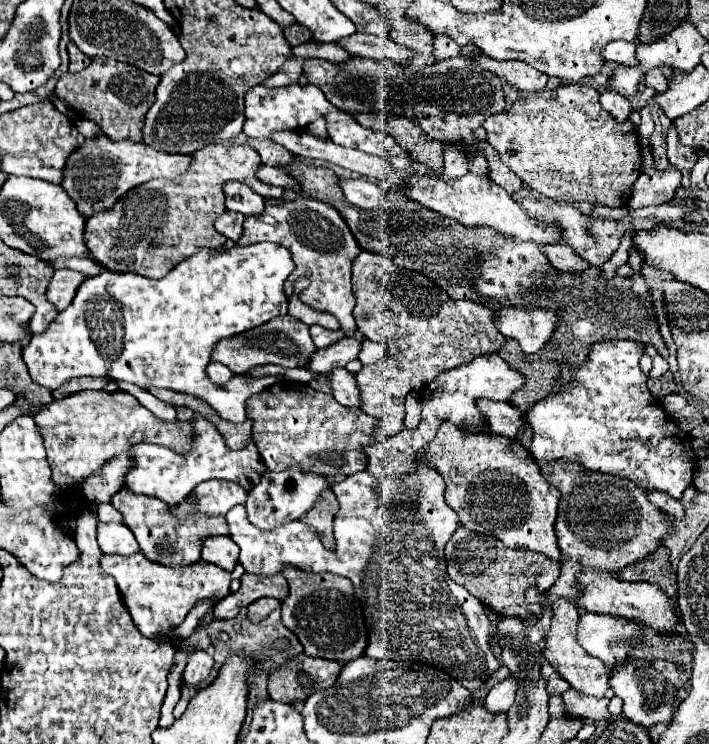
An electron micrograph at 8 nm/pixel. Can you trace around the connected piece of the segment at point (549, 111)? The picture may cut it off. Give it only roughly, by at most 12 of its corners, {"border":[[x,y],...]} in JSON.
{"border":[[589,85],[519,99],[483,127],[557,203],[625,207],[637,127]]}

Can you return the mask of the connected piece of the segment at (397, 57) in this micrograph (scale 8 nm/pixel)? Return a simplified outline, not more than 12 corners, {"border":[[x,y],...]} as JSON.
{"border":[[355,33],[339,45],[357,57],[407,63],[411,49]]}

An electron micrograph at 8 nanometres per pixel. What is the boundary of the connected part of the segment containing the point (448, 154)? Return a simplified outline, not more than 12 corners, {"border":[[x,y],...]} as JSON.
{"border":[[445,143],[445,173],[453,179],[467,173],[461,145]]}

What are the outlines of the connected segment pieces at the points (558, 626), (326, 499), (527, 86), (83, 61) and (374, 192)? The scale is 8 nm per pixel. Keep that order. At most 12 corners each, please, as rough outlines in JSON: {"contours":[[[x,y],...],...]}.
{"contours":[[[527,589],[553,619],[543,657],[583,695],[603,697],[609,673],[577,643],[577,607]],[[331,489],[323,491],[303,523],[313,525],[325,547],[335,547],[333,519],[337,499]],[[475,61],[519,91],[545,89],[547,77],[519,61]],[[69,43],[69,71],[85,69],[91,57],[81,53],[77,45]],[[365,179],[337,181],[345,199],[381,209],[383,191]]]}

